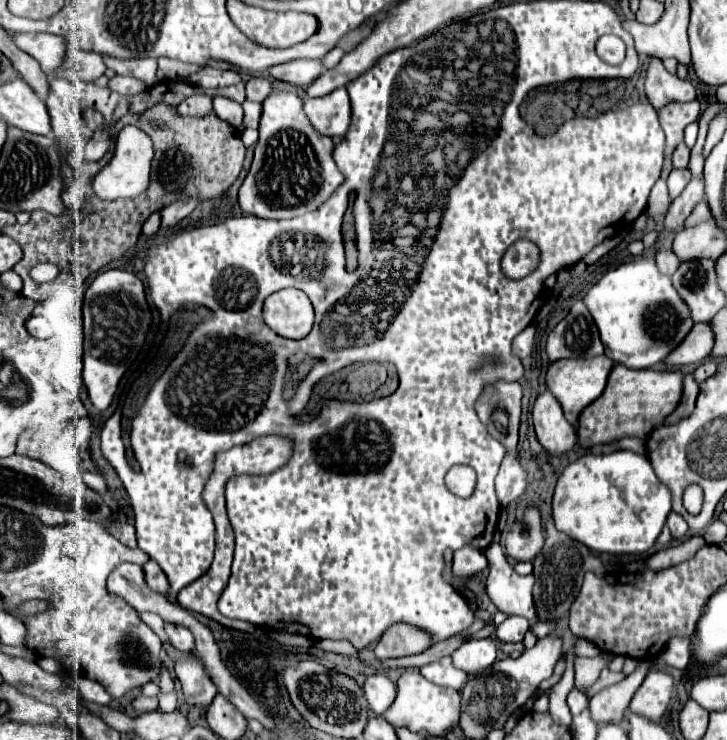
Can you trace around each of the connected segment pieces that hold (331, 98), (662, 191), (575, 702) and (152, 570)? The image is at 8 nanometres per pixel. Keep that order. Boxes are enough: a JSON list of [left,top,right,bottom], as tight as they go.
[[303,87,351,137],[649,179,671,213],[569,691,587,715],[143,561,169,595]]

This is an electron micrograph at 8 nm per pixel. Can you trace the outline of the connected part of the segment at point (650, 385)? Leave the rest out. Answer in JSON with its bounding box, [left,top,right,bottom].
[577,365,683,449]

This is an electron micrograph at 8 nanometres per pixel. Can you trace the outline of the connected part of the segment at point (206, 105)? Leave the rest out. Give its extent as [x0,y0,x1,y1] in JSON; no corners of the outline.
[177,95,213,117]

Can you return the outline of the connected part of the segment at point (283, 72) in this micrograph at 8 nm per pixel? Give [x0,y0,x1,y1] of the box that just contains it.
[269,59,323,87]

